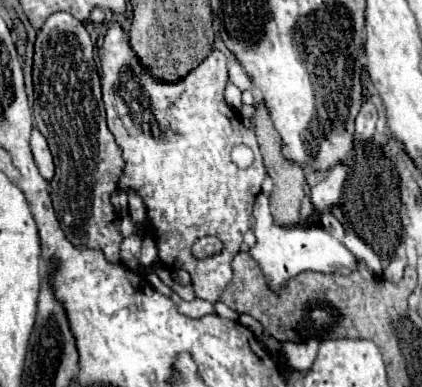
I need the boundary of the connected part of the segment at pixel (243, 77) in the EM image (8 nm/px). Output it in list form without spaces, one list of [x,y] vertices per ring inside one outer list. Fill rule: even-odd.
[[[232,62],[228,66],[228,78],[234,86],[238,86],[240,90],[248,90],[252,86],[252,80],[248,78],[248,74],[244,72],[244,68],[240,66],[240,62]]]

